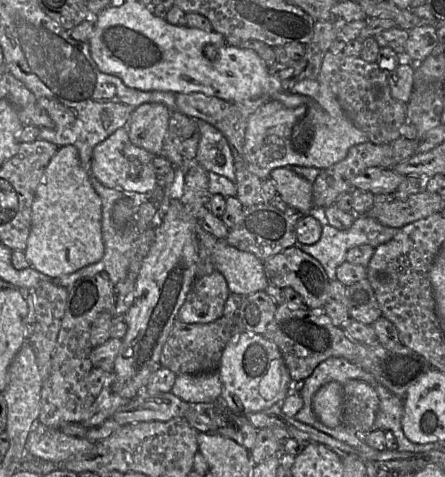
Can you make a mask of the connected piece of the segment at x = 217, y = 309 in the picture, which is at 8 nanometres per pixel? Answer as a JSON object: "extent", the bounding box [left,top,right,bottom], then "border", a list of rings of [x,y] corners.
{"extent":[177,271,230,324],"border":[[[218,271],[197,278],[178,311],[177,318],[187,324],[211,323],[222,317],[230,294],[225,277]]]}

